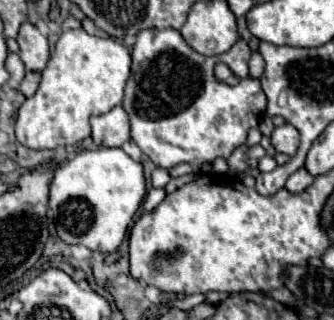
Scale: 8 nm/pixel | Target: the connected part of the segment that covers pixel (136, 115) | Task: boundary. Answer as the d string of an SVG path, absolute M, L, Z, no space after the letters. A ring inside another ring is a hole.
M174 28L142 30L132 50L132 74L124 90L124 110L130 116L132 140L156 166L164 168L172 168L174 164L182 162L190 162L200 168L206 162L214 162L214 158L228 158L236 146L246 142L248 130L258 126L266 110L266 98L260 80L252 80L248 76L248 60L250 48L242 38L228 52L208 58L192 50L182 34ZM216 62L226 62L232 72L240 76L240 82L236 86L216 82L212 72Z

